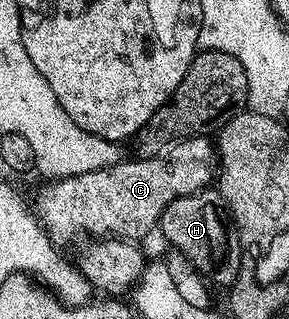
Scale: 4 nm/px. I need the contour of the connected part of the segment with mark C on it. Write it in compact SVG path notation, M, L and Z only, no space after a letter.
M206 136L202 137L187 137L183 141L176 141L174 145L169 149L163 150L163 152L157 154L155 157L144 157L142 159L124 159L113 167L105 167L101 171L89 171L85 175L80 177L64 177L60 179L52 180L44 187L43 193L39 193L35 197L35 203L33 201L33 212L35 217L39 219L44 231L48 235L48 239L52 241L55 246L64 247L70 243L74 237L79 237L82 233L92 233L92 238L95 239L139 239L137 237L143 237L150 229L154 230L159 224L159 217L165 211L165 207L169 207L169 203L173 203L175 199L181 199L187 195L193 195L194 193L204 192L208 188L207 184L214 182L217 177L217 149L214 144L211 145Z

